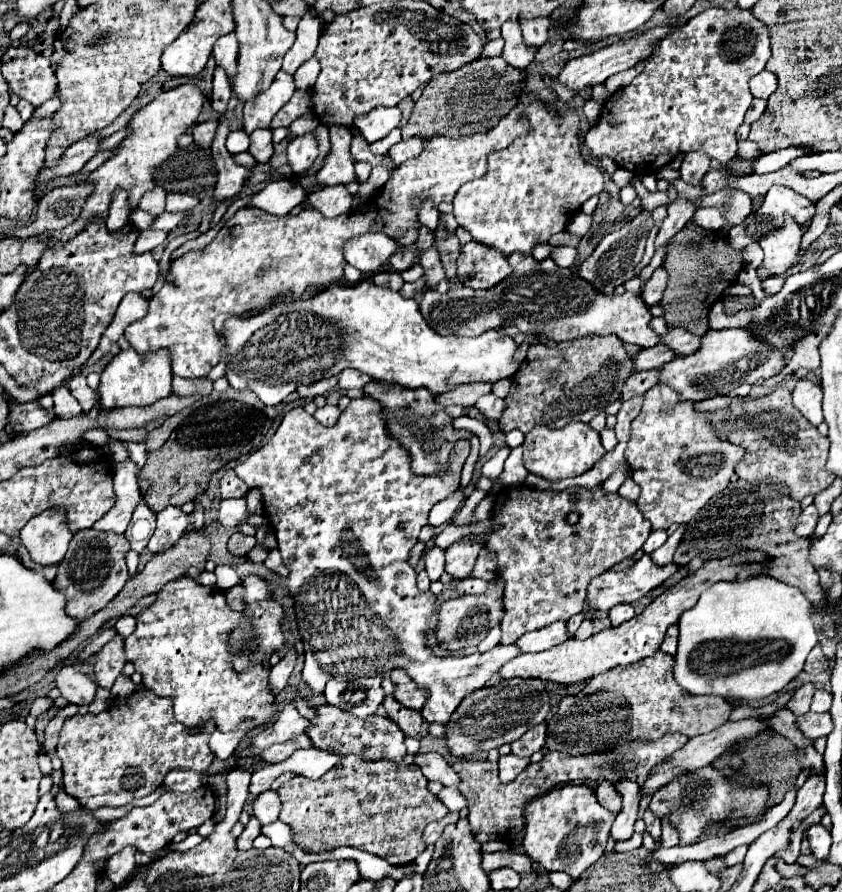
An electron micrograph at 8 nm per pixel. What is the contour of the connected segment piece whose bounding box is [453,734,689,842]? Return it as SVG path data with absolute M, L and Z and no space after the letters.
M667 734L659 738L657 742L633 742L633 746L617 746L615 750L599 752L599 754L589 754L589 756L567 756L559 752L549 752L545 758L537 764L529 764L529 768L519 774L511 784L501 784L497 776L497 764L489 760L459 760L453 764L455 772L461 778L461 794L469 802L469 824L471 832L479 842L489 842L489 840L511 840L517 836L523 828L523 810L525 806L535 800L537 796L549 792L557 784L565 782L587 782L587 784L597 784L601 780L611 780L613 778L633 778L641 786L647 782L649 772L653 766L659 766L667 762L675 750L683 748L687 744L685 734Z

